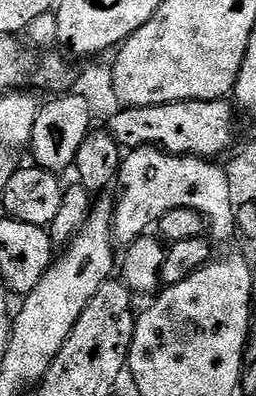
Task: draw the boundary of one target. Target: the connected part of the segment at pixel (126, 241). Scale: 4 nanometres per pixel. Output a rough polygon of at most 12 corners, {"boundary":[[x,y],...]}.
{"boundary":[[162,149],[121,158],[114,240],[191,209],[211,242],[236,233],[225,168]]}

